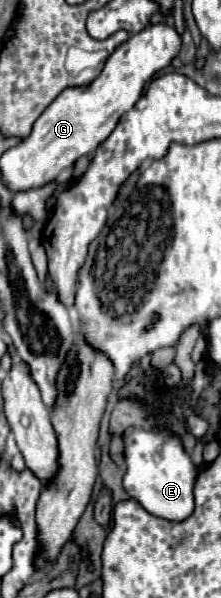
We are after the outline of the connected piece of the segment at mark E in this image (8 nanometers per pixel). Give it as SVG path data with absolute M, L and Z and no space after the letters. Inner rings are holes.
M133 427L123 433L123 441L127 463L123 477L125 491L155 517L163 517L167 521L187 519L193 513L193 483L197 469L185 451L181 437L171 431L145 431L141 427Z

